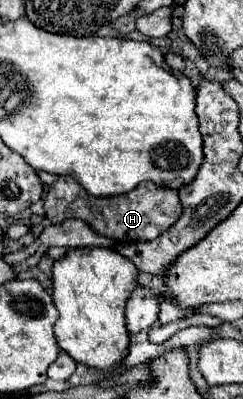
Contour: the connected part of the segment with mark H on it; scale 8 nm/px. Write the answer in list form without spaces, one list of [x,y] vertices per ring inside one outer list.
[[[58,177],[58,181],[46,193],[46,217],[50,223],[62,223],[64,219],[82,219],[98,235],[110,237],[114,241],[152,241],[168,231],[182,213],[182,203],[176,189],[160,187],[156,183],[140,183],[140,187],[114,197],[92,197],[84,191],[80,183],[72,177]]]

